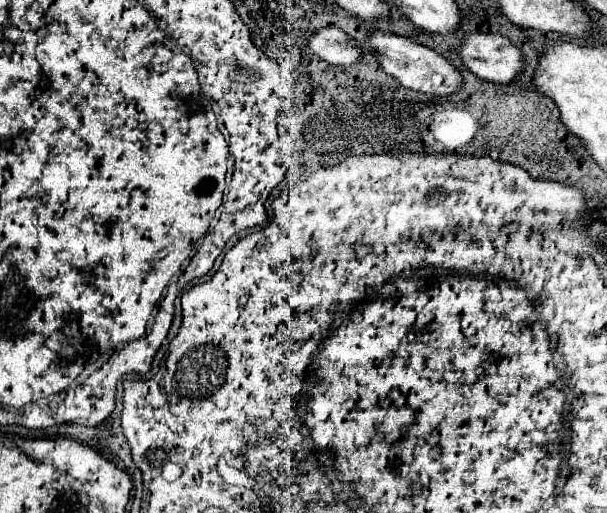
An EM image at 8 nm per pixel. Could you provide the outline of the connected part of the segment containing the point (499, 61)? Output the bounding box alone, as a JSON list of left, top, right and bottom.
[458,34,524,84]

